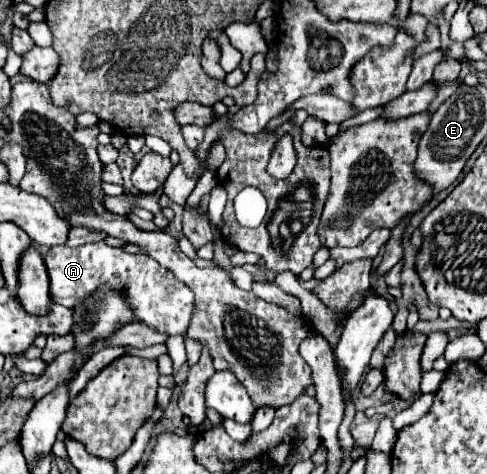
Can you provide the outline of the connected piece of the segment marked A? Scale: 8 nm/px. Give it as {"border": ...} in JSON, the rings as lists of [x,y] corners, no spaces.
{"border":[[[103,241],[75,249],[59,245],[47,251],[45,265],[51,279],[51,297],[59,305],[83,305],[83,301],[87,301],[97,289],[111,287],[131,307],[135,319],[143,325],[151,325],[157,333],[185,335],[189,329],[191,313],[195,311],[195,295],[187,285],[177,281],[171,271],[141,253],[125,253]]]}

